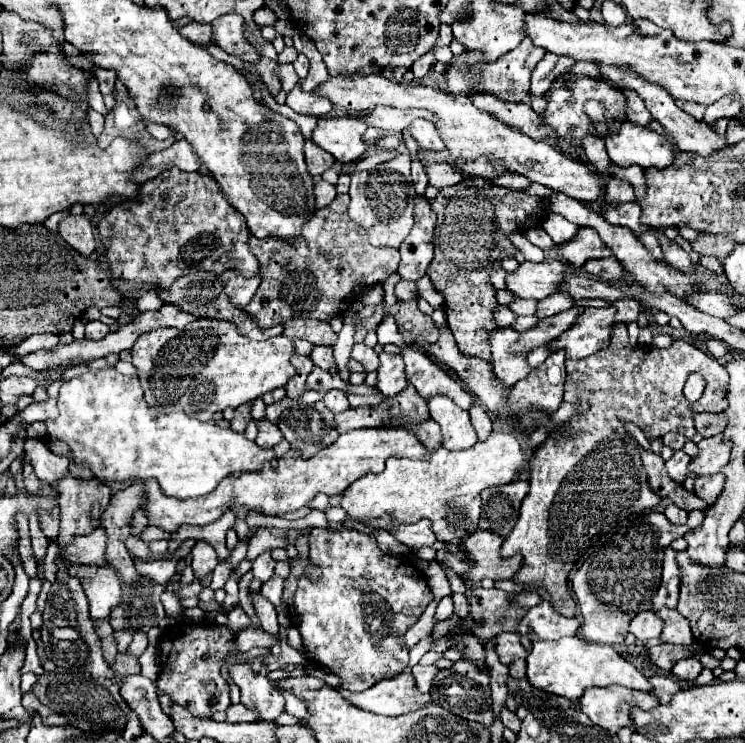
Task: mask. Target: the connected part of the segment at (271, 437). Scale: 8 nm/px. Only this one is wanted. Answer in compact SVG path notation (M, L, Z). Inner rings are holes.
M259 419L259 421L257 421L257 429L259 429L259 435L257 435L255 443L257 443L259 447L263 447L263 449L275 447L275 445L283 439L281 431L277 429L277 425L269 423L267 419Z

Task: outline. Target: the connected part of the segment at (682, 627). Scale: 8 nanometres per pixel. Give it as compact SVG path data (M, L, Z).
M661 609L659 617L665 623L663 633L659 637L663 643L679 643L679 645L691 645L693 643L689 621L685 621L679 611L675 611L675 609Z

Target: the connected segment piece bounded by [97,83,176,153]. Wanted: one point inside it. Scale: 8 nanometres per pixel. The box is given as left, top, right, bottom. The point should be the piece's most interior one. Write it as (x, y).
(124, 121)

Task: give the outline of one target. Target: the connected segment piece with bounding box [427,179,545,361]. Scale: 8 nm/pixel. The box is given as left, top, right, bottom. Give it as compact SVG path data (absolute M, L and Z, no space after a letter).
M483 179L479 181L481 183L463 181L459 185L445 187L439 191L439 197L431 199L431 207L437 213L437 225L435 225L435 257L427 269L427 275L431 277L437 291L445 295L447 325L455 335L459 351L463 355L489 361L491 353L489 353L487 337L491 331L497 329L497 325L493 323L493 311L497 307L497 299L495 299L495 289L489 283L489 275L501 269L503 257L513 257L517 251L515 245L509 241L509 233L513 231L523 233L545 219L545 201L541 197L525 195L523 191L509 191L503 187L489 185L489 181Z

